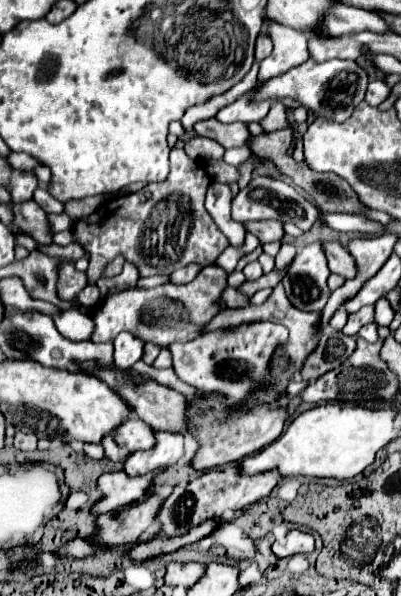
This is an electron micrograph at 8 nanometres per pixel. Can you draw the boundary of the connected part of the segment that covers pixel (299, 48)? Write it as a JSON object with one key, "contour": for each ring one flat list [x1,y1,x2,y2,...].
{"contour":[[272,22,270,28,270,38,274,42,274,50,268,58,264,58,260,62,260,70,258,70,258,82,266,82,274,76,280,76,284,72,288,72,288,68,302,64,304,60,308,60,308,38,300,36,300,32,276,24]]}

